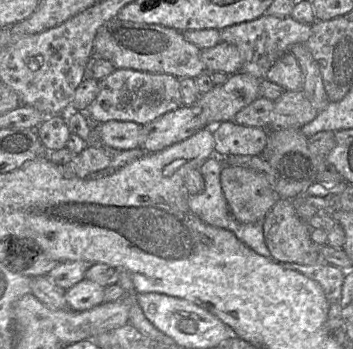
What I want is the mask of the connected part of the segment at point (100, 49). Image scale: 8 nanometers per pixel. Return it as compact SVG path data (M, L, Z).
M117 16L97 30L93 41L93 54L110 61L116 69L169 74L178 79L195 79L206 72L201 49L188 42L182 32L156 24L123 21Z

